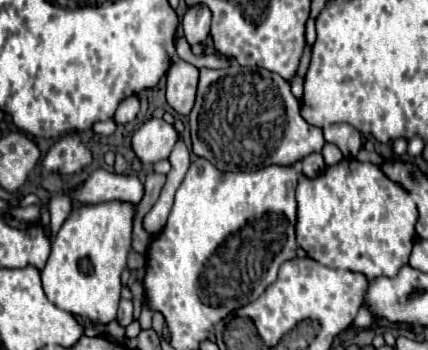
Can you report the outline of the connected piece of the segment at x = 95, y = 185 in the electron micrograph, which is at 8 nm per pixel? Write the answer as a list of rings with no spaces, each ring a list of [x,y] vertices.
[[[104,169],[94,171],[74,193],[74,203],[104,203],[104,201],[122,201],[138,207],[144,197],[144,185],[138,175],[116,175]]]

